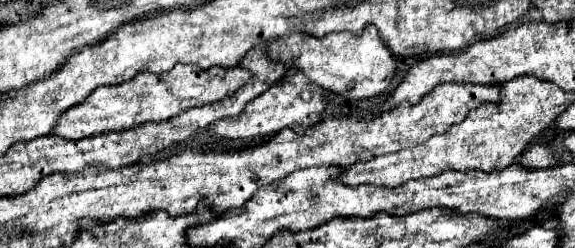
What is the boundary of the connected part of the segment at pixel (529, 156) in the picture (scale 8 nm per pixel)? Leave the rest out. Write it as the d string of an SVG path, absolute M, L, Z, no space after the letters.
M535 143L531 145L523 157L521 157L521 165L525 167L553 167L557 163L557 157L551 149L547 149L543 143Z

